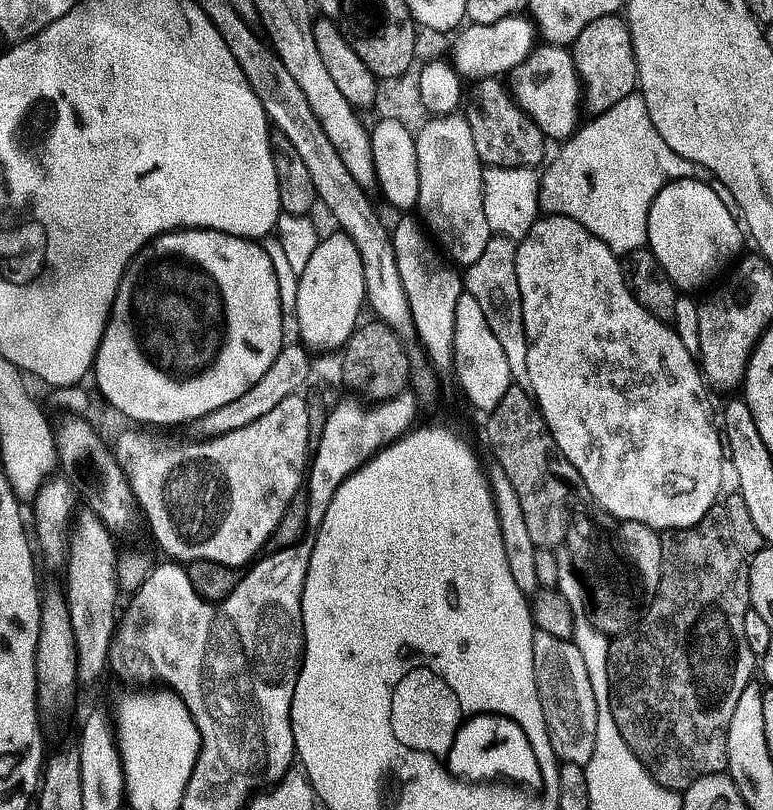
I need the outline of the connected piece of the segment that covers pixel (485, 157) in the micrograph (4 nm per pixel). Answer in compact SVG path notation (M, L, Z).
M489 78L479 81L473 88L476 89L472 97L469 95L466 100L466 119L481 165L493 168L536 168L540 163L543 165L544 131L520 107L509 85L503 79Z

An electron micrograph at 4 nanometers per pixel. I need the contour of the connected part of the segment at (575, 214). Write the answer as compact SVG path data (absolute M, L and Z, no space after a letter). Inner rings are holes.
M624 94L617 100L620 101L609 112L602 113L593 124L585 123L571 140L563 141L561 148L564 149L557 154L552 165L547 165L548 173L543 173L540 198L544 202L552 200L553 213L583 222L590 234L606 242L617 256L627 258L631 252L641 251L647 245L648 215L654 198L673 180L695 177L698 169L666 146L650 118L643 95Z

